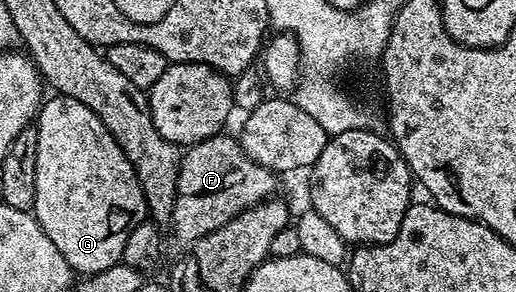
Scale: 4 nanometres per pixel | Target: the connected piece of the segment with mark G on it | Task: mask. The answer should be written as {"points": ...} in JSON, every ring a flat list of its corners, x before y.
{"points":[[64,94,48,97,40,106,34,125,37,128,37,196,33,213,45,236,53,240,57,252,65,256,76,275,99,274,105,268,120,265,129,232,148,217,147,201,133,164,99,117,76,98]]}

